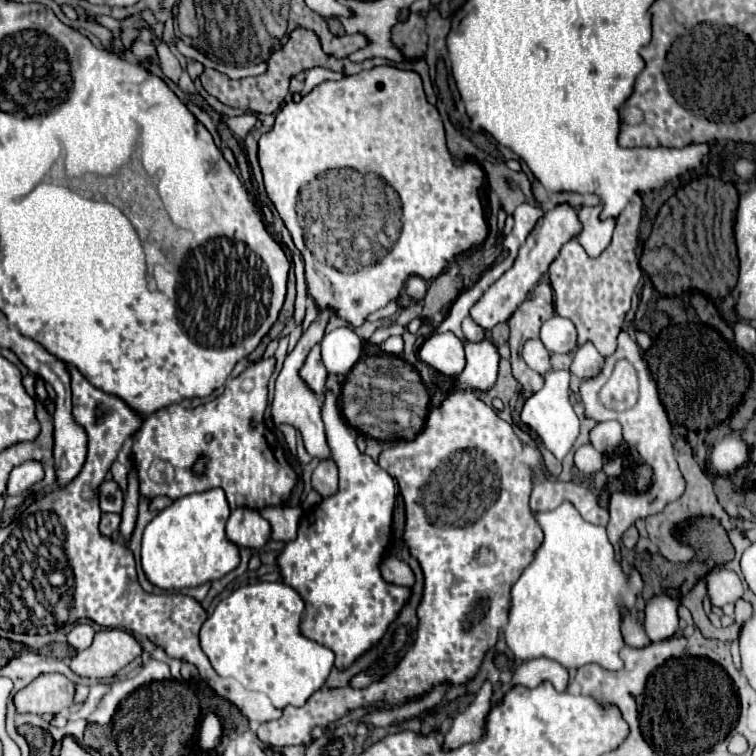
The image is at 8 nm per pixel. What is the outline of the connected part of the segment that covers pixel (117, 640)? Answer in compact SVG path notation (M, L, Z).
M101 630L93 644L71 658L69 668L81 678L111 678L141 654L137 640L123 630Z

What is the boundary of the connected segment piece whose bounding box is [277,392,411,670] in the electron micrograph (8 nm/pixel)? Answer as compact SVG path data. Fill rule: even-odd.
M325 392L323 422L327 430L331 458L339 470L339 490L337 494L323 498L321 504L317 504L303 516L297 538L285 544L285 548L277 558L277 564L281 570L283 582L293 590L297 590L305 602L301 634L333 650L335 668L347 670L357 658L361 658L367 650L379 644L379 640L385 636L391 622L399 616L399 612L407 604L411 596L411 588L385 582L381 576L383 552L391 540L391 520L393 520L393 508L397 498L397 484L377 462L373 462L371 456L359 452L355 444L355 432L347 430L347 424L341 418L337 402L331 392Z

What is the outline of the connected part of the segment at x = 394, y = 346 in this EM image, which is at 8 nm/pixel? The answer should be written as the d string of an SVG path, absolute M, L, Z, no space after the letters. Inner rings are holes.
M389 336L389 338L381 344L381 350L387 352L387 354L401 356L401 352L403 352L403 338L401 338L401 336Z

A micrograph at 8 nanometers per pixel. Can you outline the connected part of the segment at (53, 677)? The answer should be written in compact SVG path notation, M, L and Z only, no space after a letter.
M43 674L29 686L19 690L13 704L19 714L27 712L61 712L69 708L75 696L75 686L63 674Z

